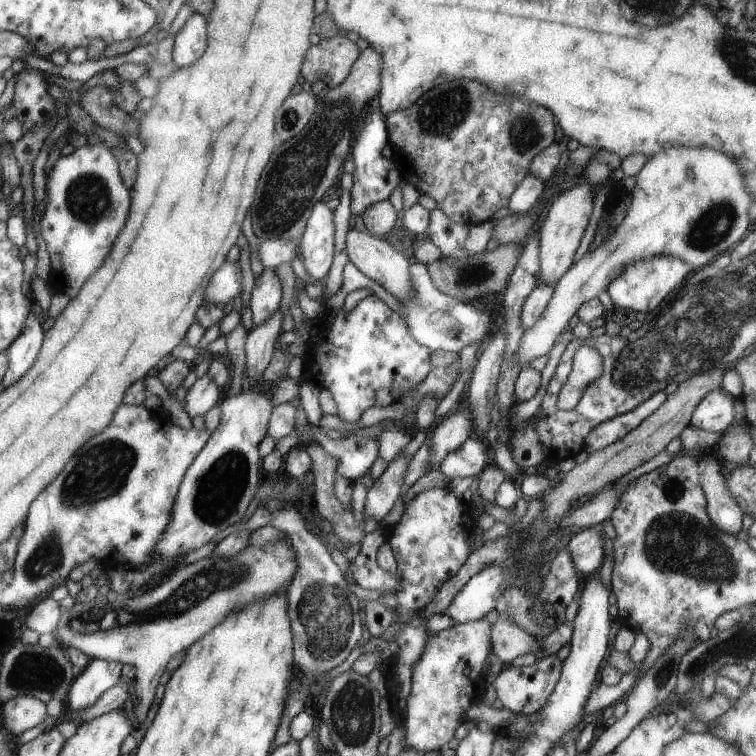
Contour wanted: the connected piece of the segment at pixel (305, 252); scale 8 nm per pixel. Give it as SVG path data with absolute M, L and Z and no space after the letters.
M320 200L313 206L298 248L305 274L319 282L327 274L334 253L333 211Z

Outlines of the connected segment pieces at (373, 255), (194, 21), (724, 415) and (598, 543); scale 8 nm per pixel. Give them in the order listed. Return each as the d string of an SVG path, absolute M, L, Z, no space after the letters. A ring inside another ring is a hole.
M351 226L346 232L345 246L351 264L361 274L382 286L399 303L406 303L414 297L415 289L410 278L407 259L395 247L385 241L384 238L380 239L369 233L356 232L353 226Z
M192 13L174 34L171 56L176 67L193 64L205 50L205 20Z
M719 388L709 391L695 405L690 425L707 432L717 432L725 431L733 420L734 398Z
M601 524L591 525L567 542L566 547L577 572L590 576L601 567L605 556L601 532Z

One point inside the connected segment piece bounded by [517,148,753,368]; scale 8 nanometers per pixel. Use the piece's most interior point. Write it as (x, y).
(690, 203)

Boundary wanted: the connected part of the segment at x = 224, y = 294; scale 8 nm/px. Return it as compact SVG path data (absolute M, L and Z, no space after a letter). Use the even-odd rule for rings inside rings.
M223 262L215 274L210 278L209 286L205 290L204 302L223 303L234 297L240 292L241 273L235 270L234 263Z

